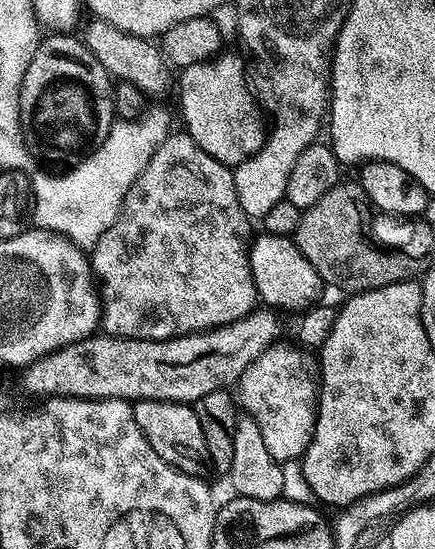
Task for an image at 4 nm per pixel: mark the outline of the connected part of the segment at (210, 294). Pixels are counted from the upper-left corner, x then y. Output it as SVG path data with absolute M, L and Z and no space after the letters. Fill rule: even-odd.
M186 132L168 134L165 142L157 146L153 158L149 158L149 166L129 186L113 226L90 249L102 331L109 336L128 336L134 340L168 340L219 328L254 312L257 293L248 244L253 236L251 224L237 198L234 171L205 154Z

